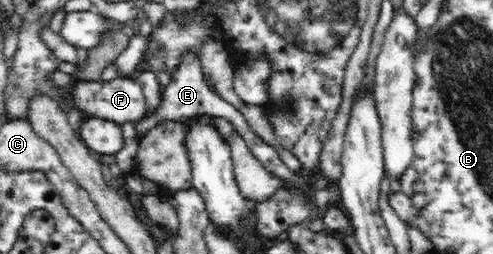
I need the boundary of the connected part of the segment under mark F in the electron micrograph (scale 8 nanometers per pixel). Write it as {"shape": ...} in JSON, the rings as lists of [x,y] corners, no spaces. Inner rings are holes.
{"shape":[[[117,75],[110,81],[79,81],[66,90],[67,95],[71,96],[75,107],[79,108],[84,114],[91,117],[97,117],[119,124],[126,122],[134,122],[152,114],[147,111],[147,103],[145,103],[145,95],[136,78],[127,78]]]}

